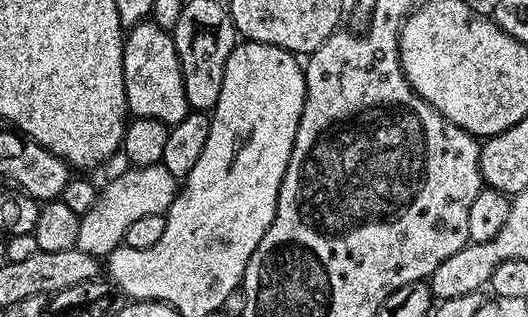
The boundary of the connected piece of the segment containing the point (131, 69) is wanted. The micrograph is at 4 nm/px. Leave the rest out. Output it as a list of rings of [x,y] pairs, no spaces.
[[[149,18],[130,29],[123,42],[123,69],[127,110],[132,117],[157,118],[157,122],[170,126],[187,116],[185,82],[172,33]]]

